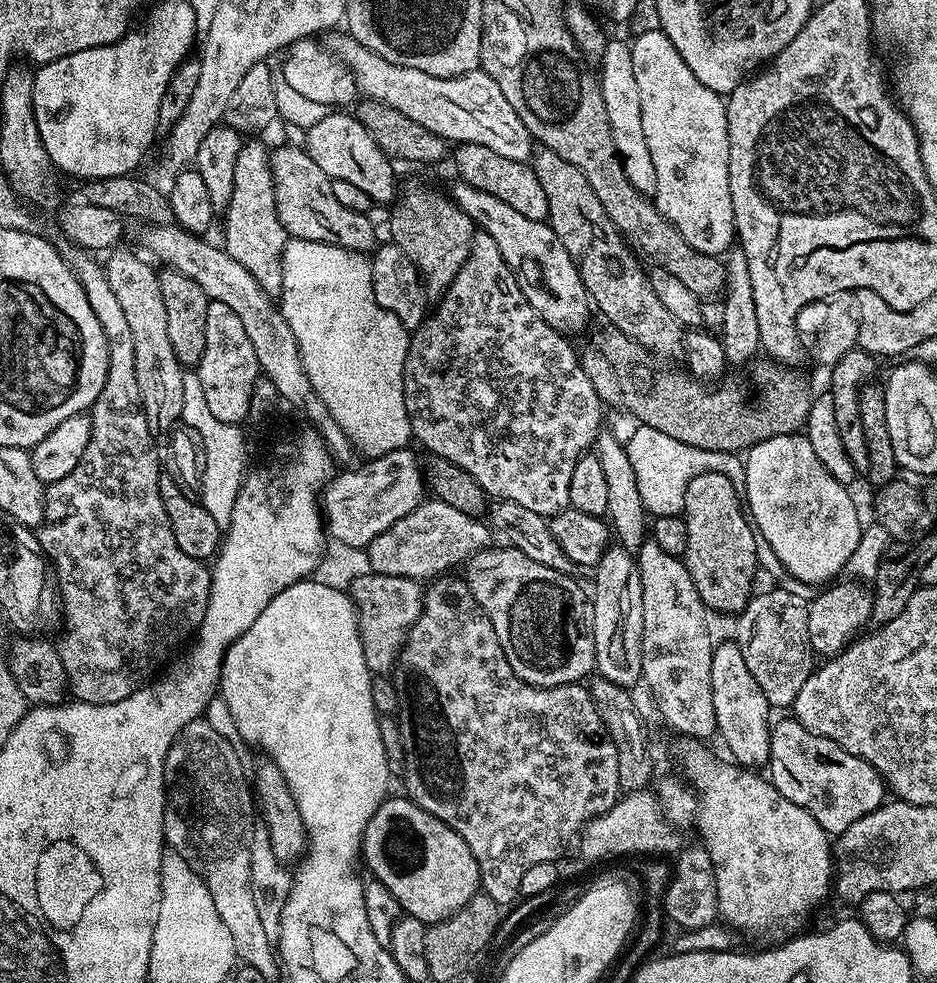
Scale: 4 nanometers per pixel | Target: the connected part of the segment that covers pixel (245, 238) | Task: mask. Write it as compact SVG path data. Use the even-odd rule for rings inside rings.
M260 138L249 139L239 154L232 194L226 202L227 207L229 206L228 221L224 224L222 244L231 256L238 258L238 262L242 262L251 273L259 277L262 284L269 289L276 290L282 284L281 260L284 255L284 246L288 243L290 237L288 231L284 229L283 218L280 216L280 207L277 204L277 185L270 148L268 150L262 141L256 139Z

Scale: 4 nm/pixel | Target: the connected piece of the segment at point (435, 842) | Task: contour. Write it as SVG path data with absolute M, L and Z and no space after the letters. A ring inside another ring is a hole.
M393 795L385 799L374 814L372 823L364 831L364 856L368 858L371 875L381 880L392 891L393 899L404 906L407 915L422 919L429 926L448 916L453 916L466 902L470 902L481 891L482 875L480 863L467 841L446 822L430 814L415 799Z

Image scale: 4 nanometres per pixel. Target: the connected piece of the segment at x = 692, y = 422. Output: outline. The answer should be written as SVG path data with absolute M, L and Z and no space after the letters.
M611 326L604 327L601 332L596 332L589 338L584 352L582 348L584 369L596 393L609 409L624 408L636 416L641 425L656 428L680 442L700 449L737 454L768 437L795 435L807 425L814 391L812 392L807 378L798 372L800 370L791 365L772 358L755 361L749 367L748 390L744 389L744 384L738 377L730 377L731 375L708 385L689 369L672 364L674 362L669 357L657 354L627 333Z

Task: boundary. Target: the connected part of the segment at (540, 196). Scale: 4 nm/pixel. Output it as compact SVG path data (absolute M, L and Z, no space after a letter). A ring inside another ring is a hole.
M463 144L459 147L460 154L456 164L460 167L459 179L480 188L483 192L494 194L504 202L514 206L516 210L526 214L528 218L547 221L550 216L550 197L540 176L531 163L508 158L492 150L490 146L481 144Z

